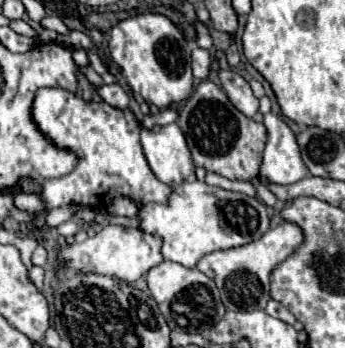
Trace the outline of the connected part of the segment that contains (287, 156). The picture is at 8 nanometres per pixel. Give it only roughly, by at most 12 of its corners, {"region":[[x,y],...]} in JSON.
{"region":[[264,115],[267,145],[261,175],[289,185],[309,171],[295,133]]}

